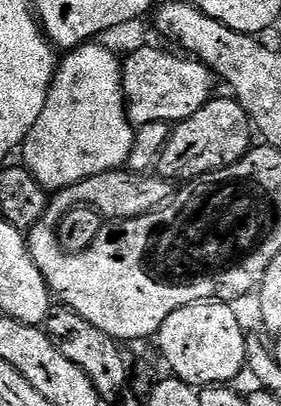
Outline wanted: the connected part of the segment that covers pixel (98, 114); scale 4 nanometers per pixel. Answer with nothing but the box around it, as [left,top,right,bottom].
[23,42,136,190]

